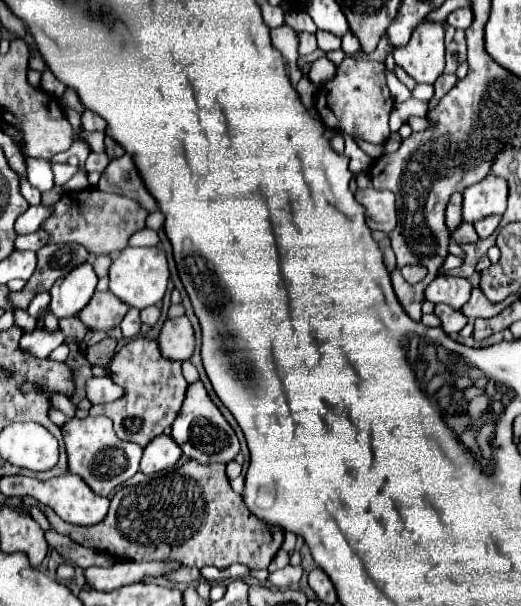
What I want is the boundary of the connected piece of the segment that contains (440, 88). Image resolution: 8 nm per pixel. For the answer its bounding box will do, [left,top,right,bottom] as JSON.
[427,73,457,111]

